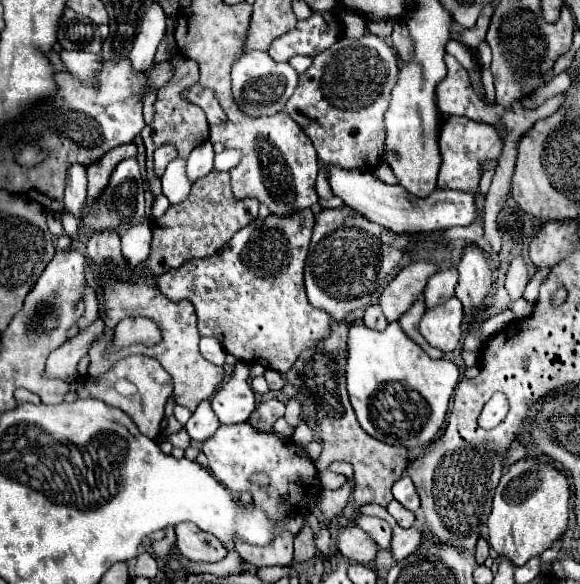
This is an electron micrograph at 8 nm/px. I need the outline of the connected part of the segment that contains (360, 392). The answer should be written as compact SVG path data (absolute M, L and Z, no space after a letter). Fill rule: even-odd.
M391 322L385 332L373 332L363 324L353 324L349 330L349 360L347 360L347 390L361 428L385 442L405 448L427 446L445 424L449 398L459 382L459 370L449 360L431 360L413 340L401 332L397 322ZM395 384L395 400L387 404L377 400L381 388Z

